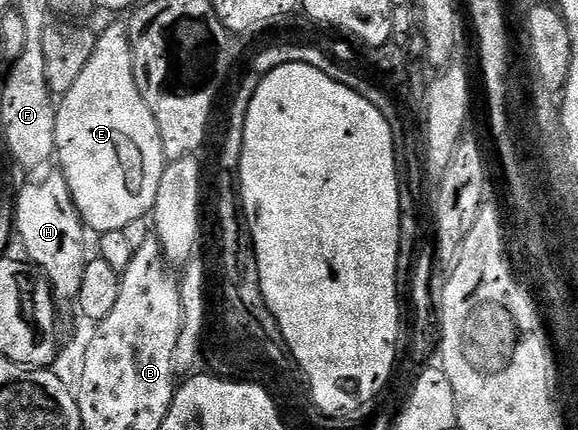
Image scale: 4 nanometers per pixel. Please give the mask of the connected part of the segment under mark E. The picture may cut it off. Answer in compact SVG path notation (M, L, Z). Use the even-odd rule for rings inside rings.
M126 25L111 26L104 34L98 35L95 51L85 64L81 76L68 88L67 93L58 99L55 112L55 158L58 169L69 184L73 204L83 217L83 225L88 231L95 230L96 235L114 230L123 230L133 220L147 218L155 209L157 188L161 188L161 176L165 159L163 145L145 104L139 85L135 82L135 56L131 45L131 36Z

